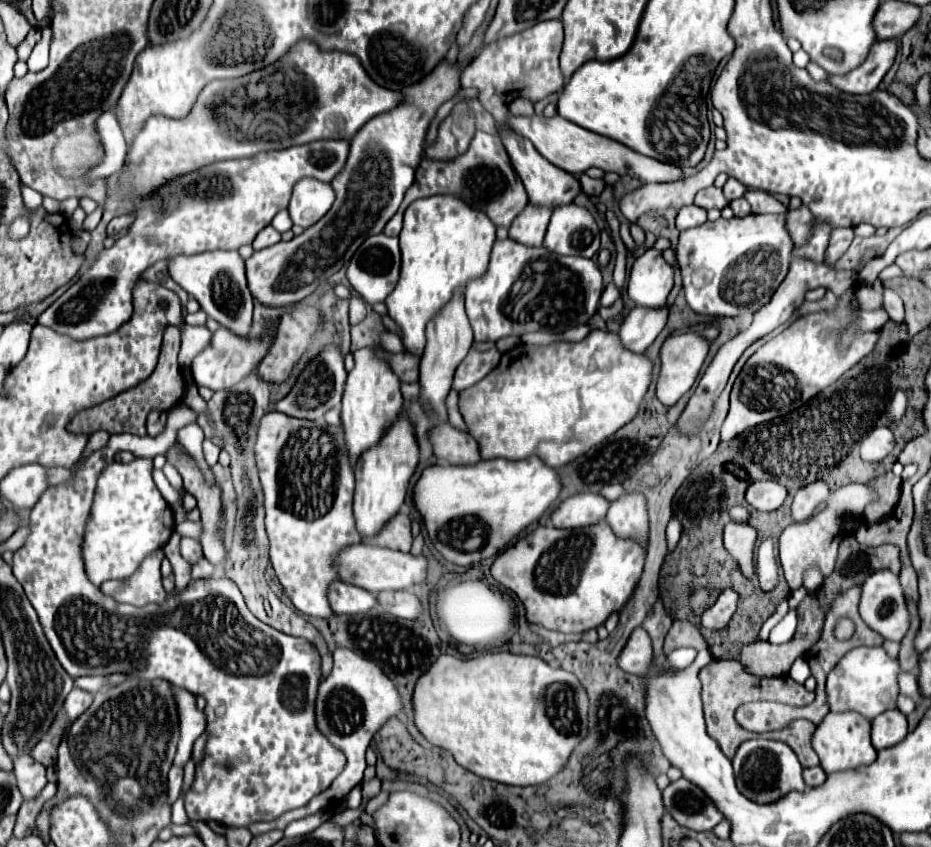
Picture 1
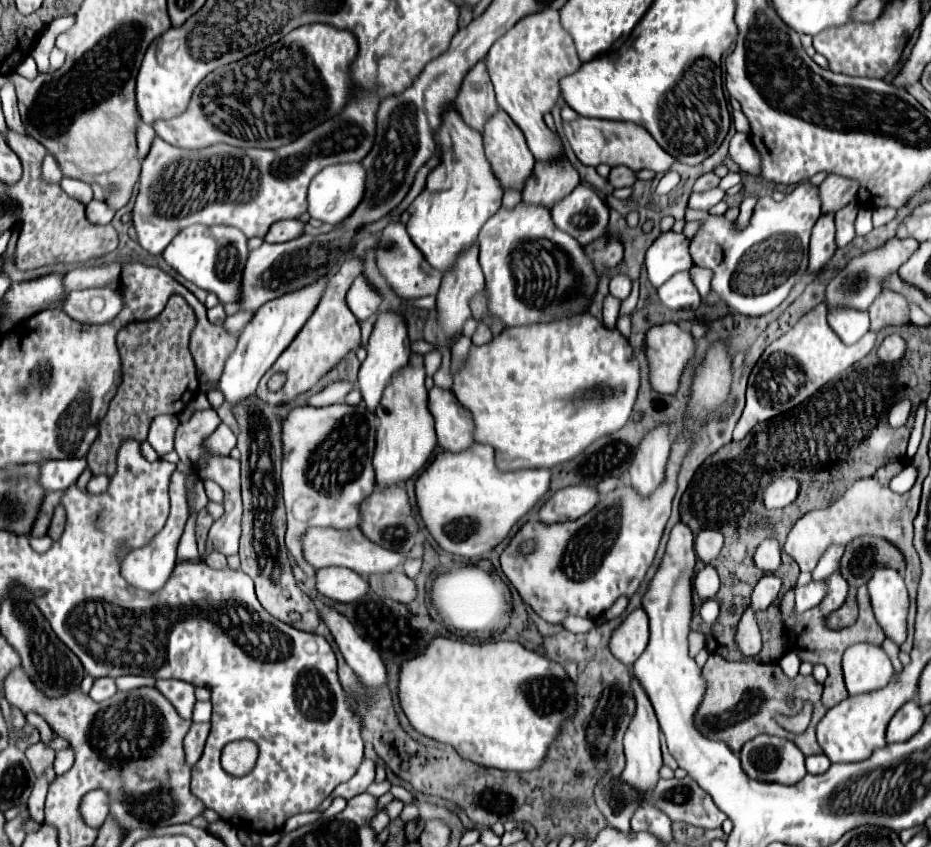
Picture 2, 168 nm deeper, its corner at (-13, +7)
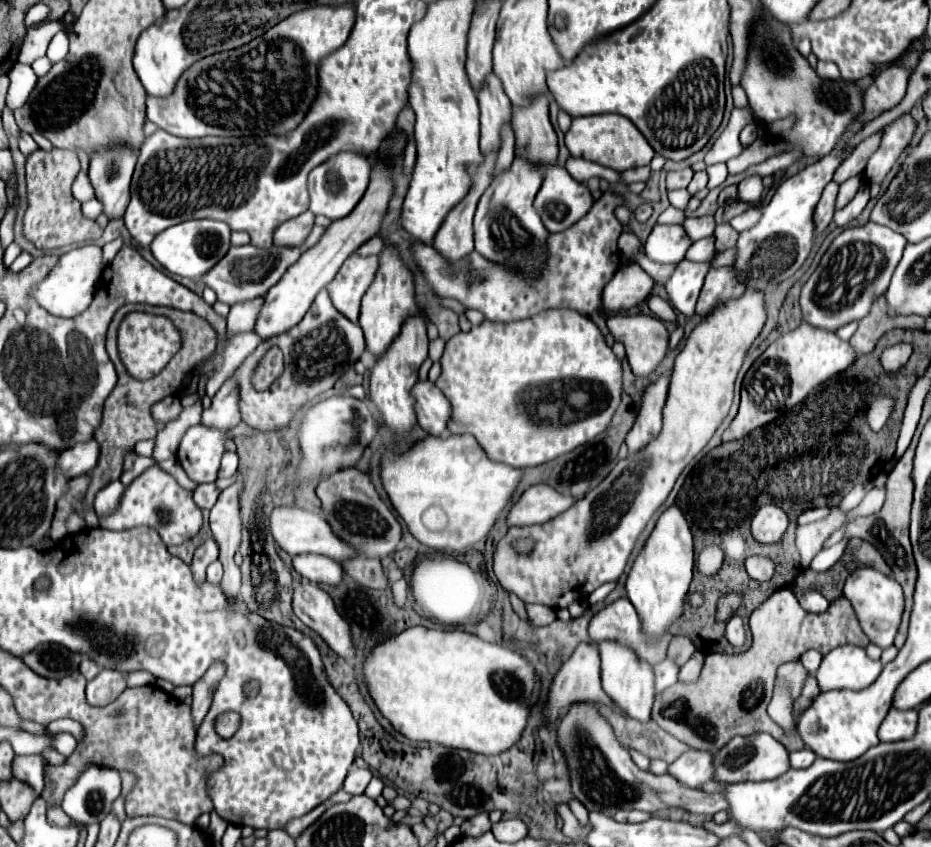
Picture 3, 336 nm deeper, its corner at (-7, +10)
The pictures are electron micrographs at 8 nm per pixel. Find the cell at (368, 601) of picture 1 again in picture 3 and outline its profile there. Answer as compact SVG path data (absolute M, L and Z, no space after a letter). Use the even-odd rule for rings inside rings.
M318 554L294 556L292 566L300 576L304 576L316 584L336 586L336 584L340 584L340 580L344 576L344 570L336 560L326 558L326 556L318 556Z

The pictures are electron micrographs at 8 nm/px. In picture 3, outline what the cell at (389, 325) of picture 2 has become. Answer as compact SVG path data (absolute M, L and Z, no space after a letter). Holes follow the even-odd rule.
M386 246L378 258L380 258L380 266L376 272L376 280L362 296L362 308L360 308L360 326L364 330L366 348L374 356L380 356L390 346L390 342L398 336L404 318L414 316L418 312L414 300L414 276L402 262L400 252L394 246Z

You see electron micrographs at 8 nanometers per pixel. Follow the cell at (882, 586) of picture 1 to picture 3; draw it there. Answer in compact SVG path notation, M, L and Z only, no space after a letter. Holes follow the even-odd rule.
M858 568L846 578L842 594L846 600L850 600L854 612L858 616L858 622L860 622L864 634L870 638L870 642L880 648L890 648L894 642L894 636L898 632L902 612L904 612L902 586L894 578L884 576L882 572L878 572L874 568Z

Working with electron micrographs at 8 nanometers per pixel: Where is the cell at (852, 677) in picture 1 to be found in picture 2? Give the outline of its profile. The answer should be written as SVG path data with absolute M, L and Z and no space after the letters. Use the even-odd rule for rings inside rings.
M856 643L848 647L842 659L842 671L850 695L884 689L894 675L894 667L886 651L872 643Z

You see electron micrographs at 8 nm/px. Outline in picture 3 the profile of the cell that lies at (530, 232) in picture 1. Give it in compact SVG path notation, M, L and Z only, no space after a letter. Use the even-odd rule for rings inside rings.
M548 94L536 96L524 108L512 108L512 128L516 132L516 154L538 162L556 164L558 140L548 118Z

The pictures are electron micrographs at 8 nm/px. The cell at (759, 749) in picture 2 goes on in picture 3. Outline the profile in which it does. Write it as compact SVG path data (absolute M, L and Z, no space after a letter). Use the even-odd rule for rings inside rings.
M752 734L752 736L736 736L732 738L724 748L714 752L712 764L716 768L716 780L720 782L762 782L762 780L772 780L782 776L788 768L788 750L774 740L770 734Z

